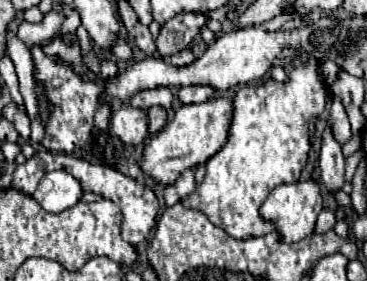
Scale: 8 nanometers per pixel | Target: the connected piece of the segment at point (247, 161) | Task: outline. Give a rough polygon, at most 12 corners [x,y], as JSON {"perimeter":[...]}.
{"perimeter":[[314,55],[238,89],[228,141],[184,207],[234,239],[300,179],[328,85]]}

